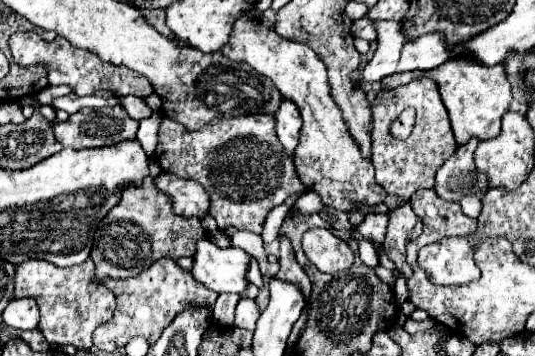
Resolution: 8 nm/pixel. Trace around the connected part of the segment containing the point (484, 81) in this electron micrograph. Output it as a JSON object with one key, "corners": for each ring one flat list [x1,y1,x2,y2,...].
{"corners":[[454,59,454,63,446,63,434,71,412,71,390,75,382,79,382,87,392,89,396,85,410,83,412,79,422,77,422,75,428,75,440,85,440,96,448,109,454,139,458,145,468,143,470,137,478,137,484,141,484,139,492,139,500,135,502,115,508,111,510,101,512,101,512,91,510,91,510,83,506,81,504,65,478,67,478,63,462,63,462,59]]}

